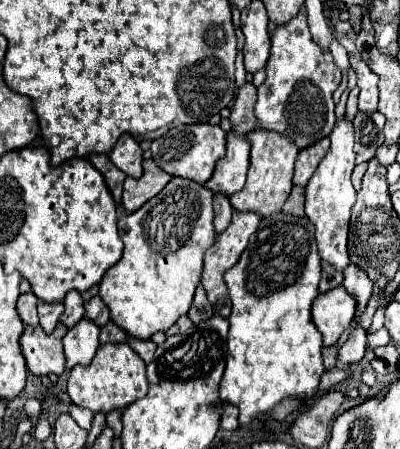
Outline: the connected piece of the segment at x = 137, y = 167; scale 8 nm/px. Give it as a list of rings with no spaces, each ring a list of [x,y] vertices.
[[[123,134],[123,136],[117,140],[115,148],[113,148],[111,154],[109,154],[109,160],[111,160],[121,172],[125,172],[125,174],[131,176],[131,178],[139,178],[139,176],[143,174],[143,170],[141,170],[143,150],[141,150],[141,146],[133,140],[133,136],[129,136],[129,134]]]

